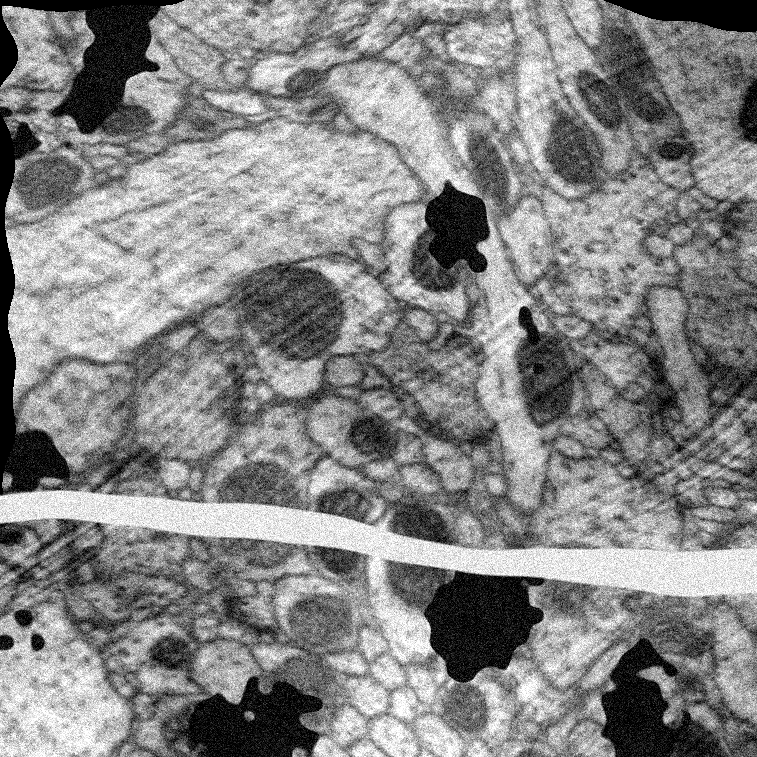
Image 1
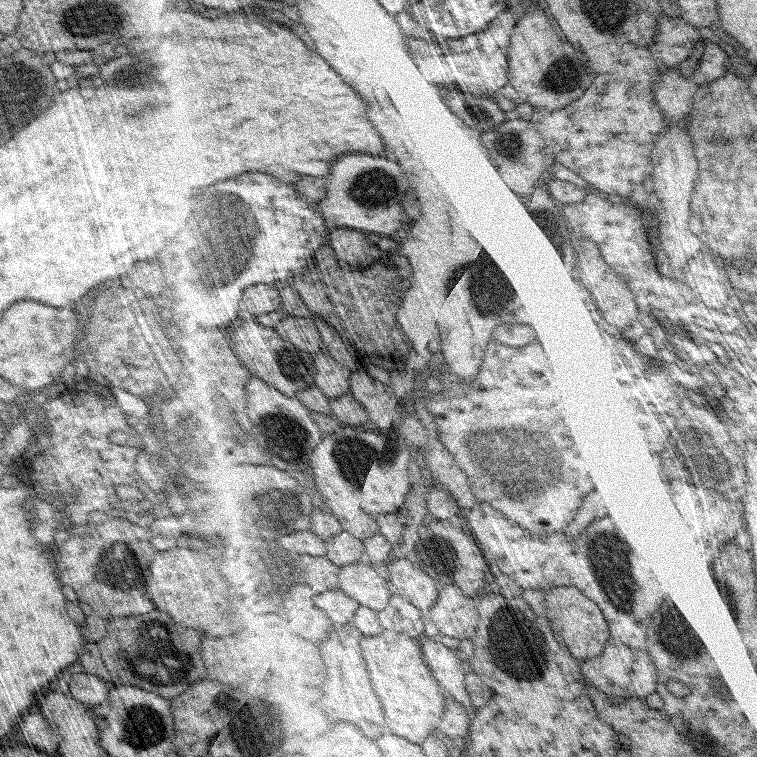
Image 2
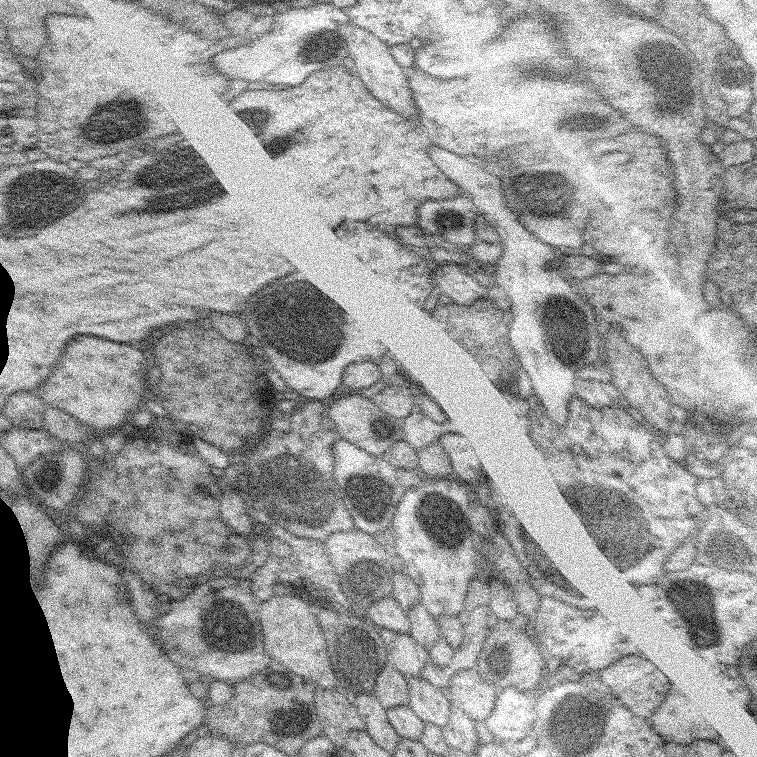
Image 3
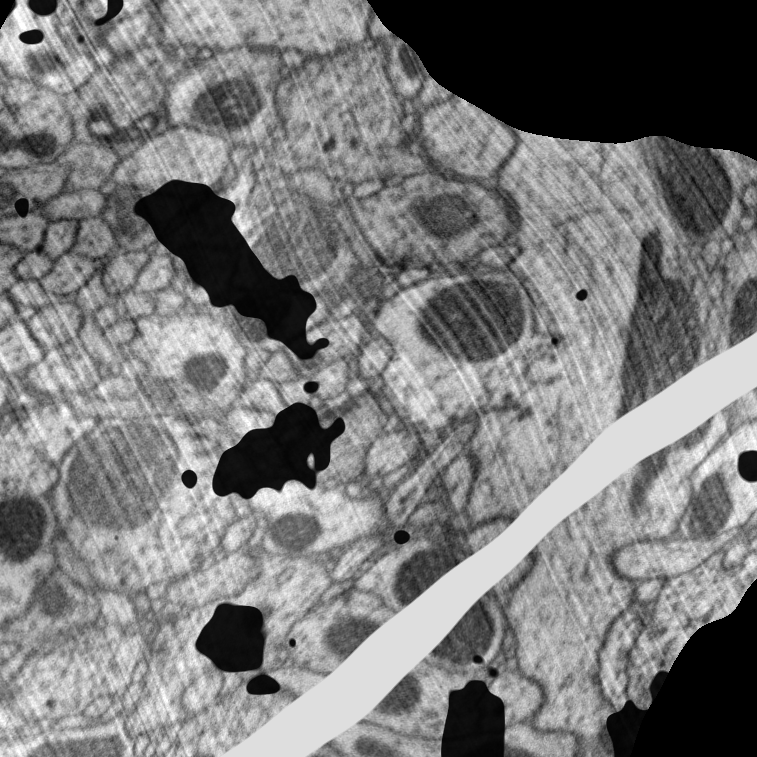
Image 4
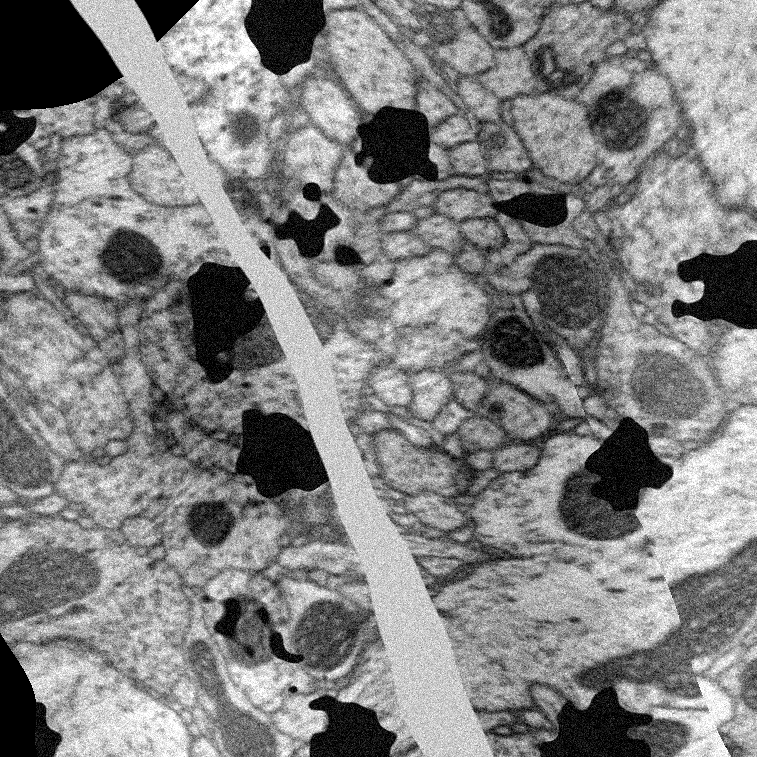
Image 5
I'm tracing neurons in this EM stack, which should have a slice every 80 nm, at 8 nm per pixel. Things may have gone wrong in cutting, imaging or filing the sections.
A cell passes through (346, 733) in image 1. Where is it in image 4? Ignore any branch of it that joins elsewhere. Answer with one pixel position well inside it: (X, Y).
(94, 237)

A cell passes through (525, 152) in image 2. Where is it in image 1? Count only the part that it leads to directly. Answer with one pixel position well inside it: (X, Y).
(527, 236)

